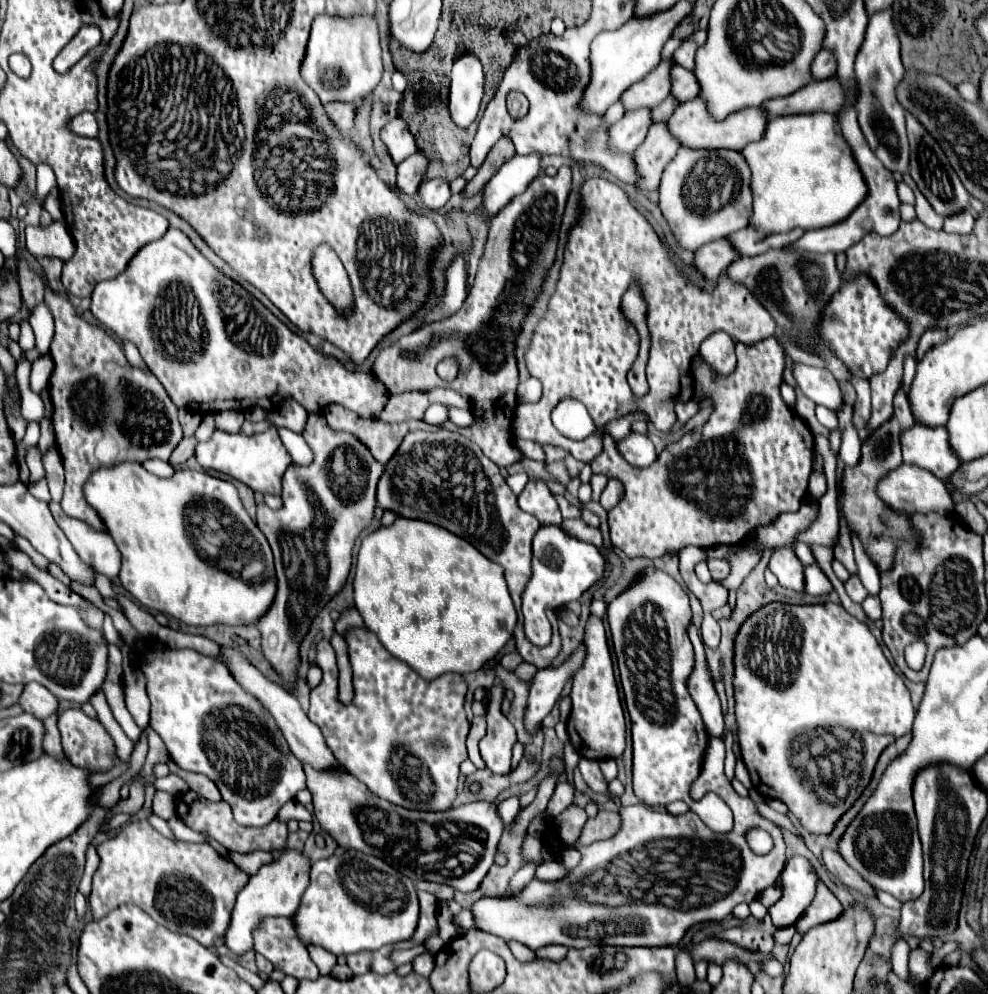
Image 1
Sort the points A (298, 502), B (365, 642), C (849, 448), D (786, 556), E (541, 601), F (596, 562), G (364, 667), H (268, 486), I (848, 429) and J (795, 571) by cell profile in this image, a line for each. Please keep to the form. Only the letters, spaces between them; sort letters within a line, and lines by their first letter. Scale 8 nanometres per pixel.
A
B G
C I
D J
E F
H

